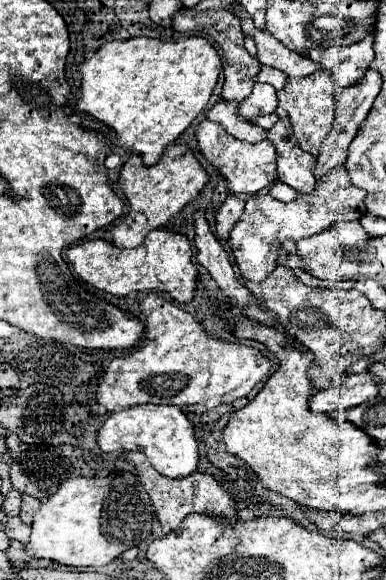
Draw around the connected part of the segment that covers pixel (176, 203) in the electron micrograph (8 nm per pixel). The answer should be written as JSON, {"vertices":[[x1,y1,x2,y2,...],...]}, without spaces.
{"vertices":[[170,144,166,146,162,158,154,166,144,166,138,154,132,154,120,170,120,188,128,198,130,210,126,218,122,218,112,228,112,244,118,248,136,248,144,242,152,228,162,228,172,216,176,216,188,202,192,202,200,190,206,186,208,174,198,164,194,154,186,144]]}

